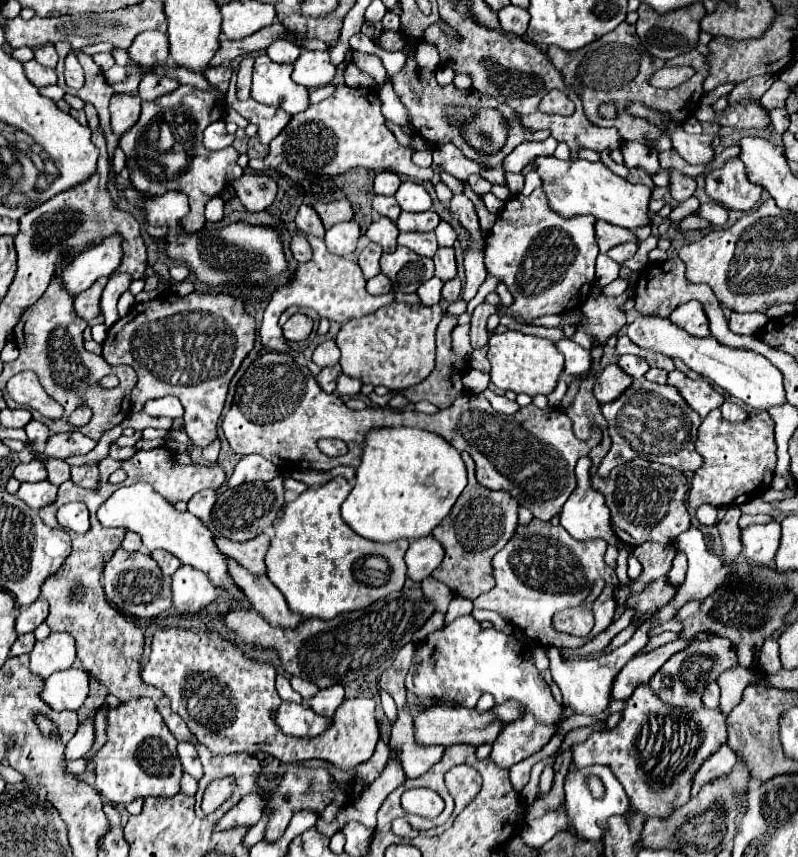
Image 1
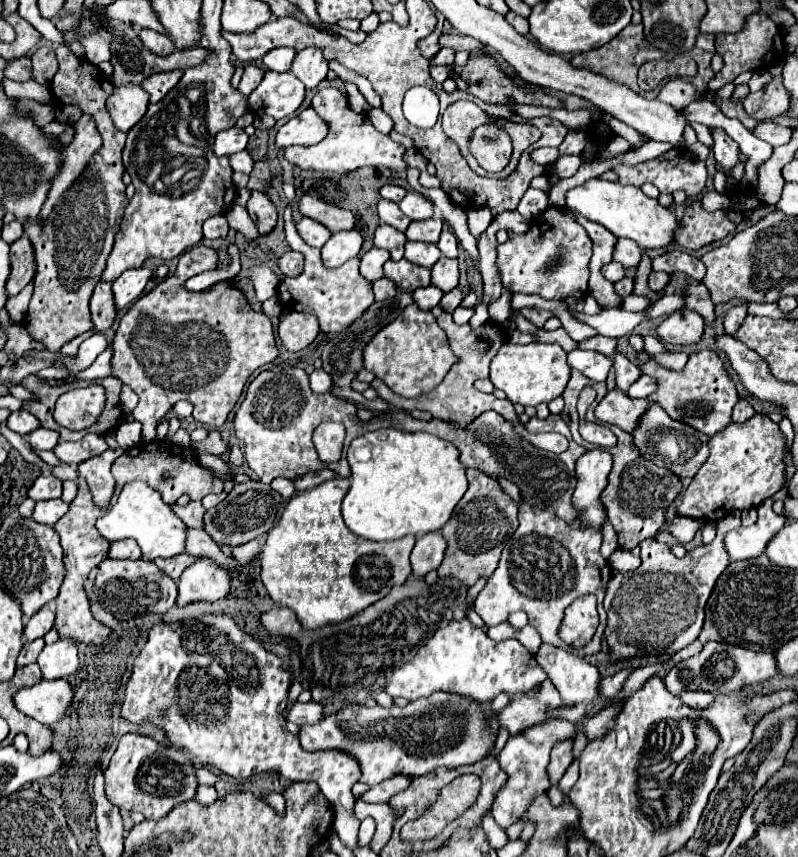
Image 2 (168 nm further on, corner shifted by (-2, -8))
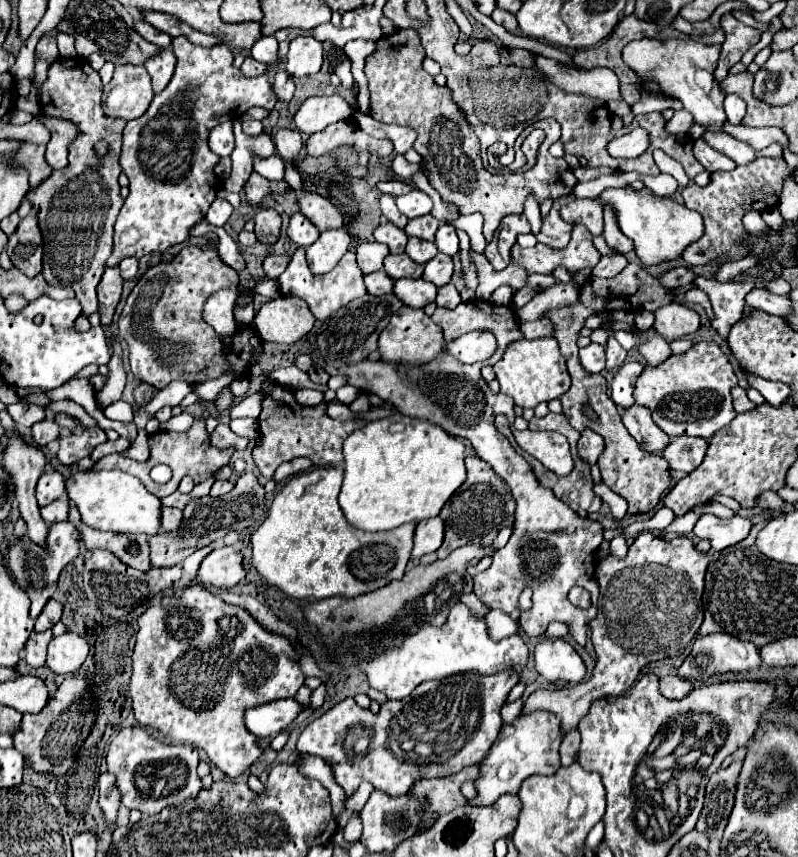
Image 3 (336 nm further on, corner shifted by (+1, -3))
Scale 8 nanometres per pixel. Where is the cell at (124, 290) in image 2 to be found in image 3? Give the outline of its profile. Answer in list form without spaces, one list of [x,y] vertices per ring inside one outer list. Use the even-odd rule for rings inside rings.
[[[126,257],[120,263],[120,269],[122,269],[122,277],[124,279],[132,279],[138,273],[138,259],[136,257]]]

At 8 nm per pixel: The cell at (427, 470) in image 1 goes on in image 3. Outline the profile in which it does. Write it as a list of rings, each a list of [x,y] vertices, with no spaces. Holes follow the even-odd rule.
[[[394,413],[386,419],[376,419],[366,423],[362,429],[354,431],[344,441],[344,481],[338,495],[338,503],[346,515],[346,519],[364,531],[386,531],[400,527],[404,523],[418,523],[414,535],[412,557],[422,557],[426,553],[436,551],[444,539],[444,523],[440,517],[440,509],[450,499],[450,495],[464,483],[466,467],[464,467],[464,443],[448,437],[448,433],[428,421],[410,419],[406,415]],[[394,423],[402,423],[402,431],[394,431]]]

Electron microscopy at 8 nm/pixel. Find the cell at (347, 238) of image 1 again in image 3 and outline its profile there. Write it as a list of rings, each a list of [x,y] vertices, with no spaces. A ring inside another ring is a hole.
[[[346,229],[322,231],[318,241],[306,247],[306,261],[312,273],[328,273],[342,259],[350,247],[350,235]]]

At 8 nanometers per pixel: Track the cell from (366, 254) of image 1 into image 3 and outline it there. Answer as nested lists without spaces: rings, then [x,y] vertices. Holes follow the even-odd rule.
[[[376,241],[370,243],[360,243],[356,249],[356,261],[362,273],[374,273],[382,269],[382,261],[388,255],[388,247]]]

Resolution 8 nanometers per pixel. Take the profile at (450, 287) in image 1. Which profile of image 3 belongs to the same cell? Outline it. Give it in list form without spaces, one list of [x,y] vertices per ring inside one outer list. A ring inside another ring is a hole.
[[[448,283],[444,287],[438,289],[438,297],[436,297],[436,305],[438,307],[446,307],[446,309],[454,309],[460,303],[460,293],[454,287],[454,283]]]

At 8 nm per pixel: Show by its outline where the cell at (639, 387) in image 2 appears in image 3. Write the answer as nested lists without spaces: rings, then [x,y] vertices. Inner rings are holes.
[[[624,363],[614,375],[612,385],[610,385],[610,399],[616,403],[620,411],[634,405],[632,389],[636,385],[636,377],[640,377],[642,371],[644,371],[642,363]]]

